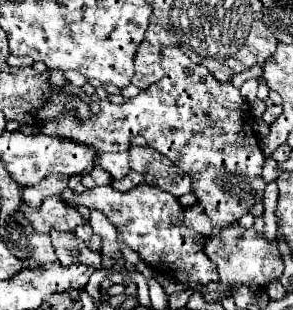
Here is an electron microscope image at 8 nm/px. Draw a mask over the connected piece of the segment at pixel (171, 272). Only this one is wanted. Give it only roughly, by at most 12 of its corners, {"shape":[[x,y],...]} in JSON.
{"shape":[[143,181],[75,195],[155,273],[217,281],[175,195]]}

